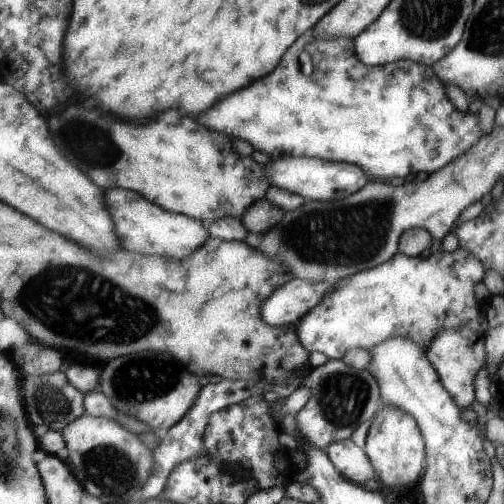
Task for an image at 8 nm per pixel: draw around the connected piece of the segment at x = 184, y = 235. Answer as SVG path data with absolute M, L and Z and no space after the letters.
M110 190L110 208L114 208L110 211L116 216L118 232L122 232L120 236L123 248L130 252L186 259L210 236L205 222L185 214L167 211L161 205L148 202L145 196L132 190Z

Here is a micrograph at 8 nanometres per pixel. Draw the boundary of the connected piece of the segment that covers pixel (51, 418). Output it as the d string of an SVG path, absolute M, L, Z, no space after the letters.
M67 371L39 376L26 376L24 394L30 420L35 422L35 424L45 424L50 430L64 432L65 428L80 419L87 409L87 394L70 382Z

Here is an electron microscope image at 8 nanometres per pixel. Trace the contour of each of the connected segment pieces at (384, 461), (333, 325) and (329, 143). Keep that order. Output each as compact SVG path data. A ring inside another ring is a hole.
M382 406L372 418L365 446L366 456L376 470L378 480L386 486L400 486L418 478L424 470L424 458L426 458L424 440L420 426L413 416L396 406Z
M460 247L452 253L440 249L426 260L398 253L375 268L338 280L334 288L298 320L294 330L309 353L317 351L328 359L348 359L354 348L368 351L392 336L410 338L428 350L444 328L468 326L482 336L488 324L474 296L474 286L484 278L484 272L482 262Z
M311 30L294 43L290 52L286 52L286 60L278 64L278 72L272 72L266 76L266 80L258 80L258 84L244 88L242 92L234 92L234 96L226 96L222 104L210 108L208 120L206 112L200 116L200 120L216 132L226 132L228 136L250 142L255 150L272 156L272 159L290 156L344 162L354 166L362 164L362 168L366 168L366 176L376 176L379 180L394 176L410 179L418 172L432 174L473 148L484 136L478 115L470 111L460 114L454 108L432 67L400 60L370 68L358 60L352 39L338 37L320 40Z

